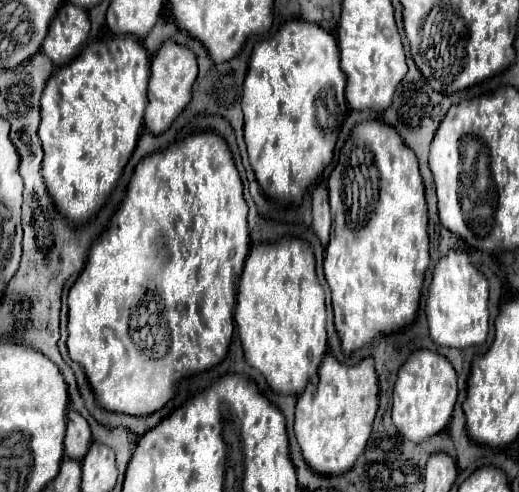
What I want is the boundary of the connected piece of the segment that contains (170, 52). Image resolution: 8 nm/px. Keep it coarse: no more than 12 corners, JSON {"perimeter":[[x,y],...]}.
{"perimeter":[[165,40],[151,60],[147,130],[161,134],[189,104],[193,50]]}

